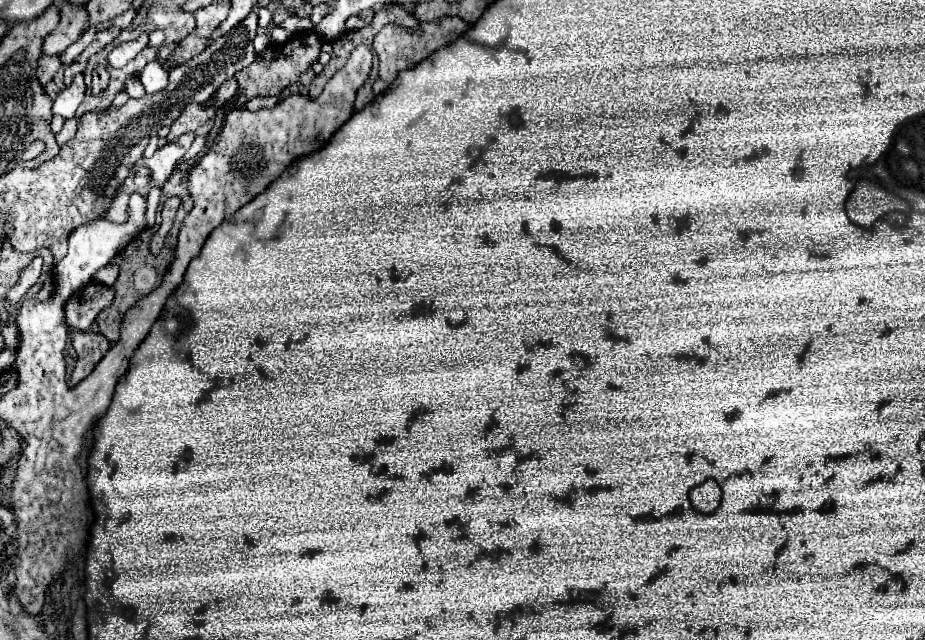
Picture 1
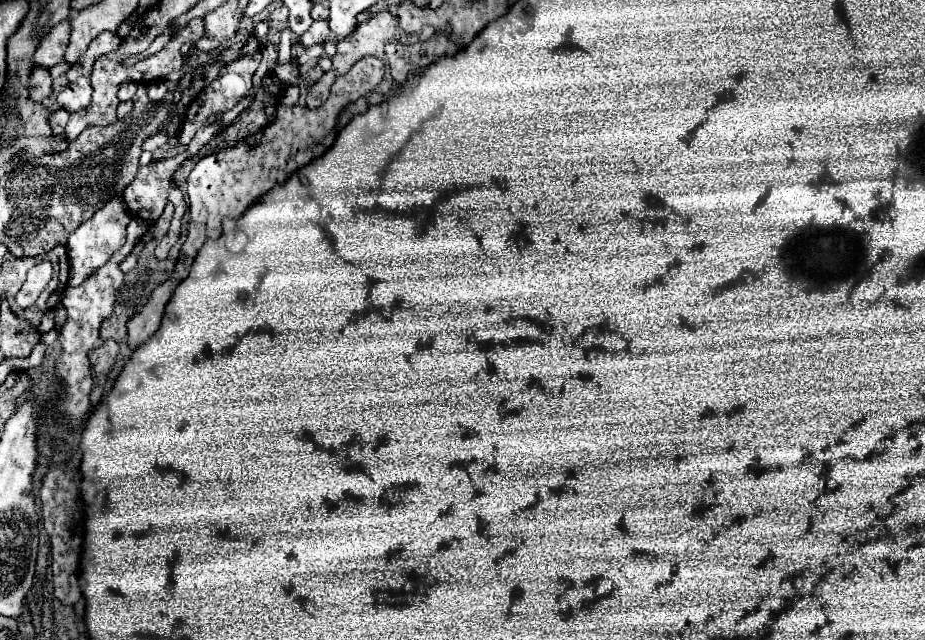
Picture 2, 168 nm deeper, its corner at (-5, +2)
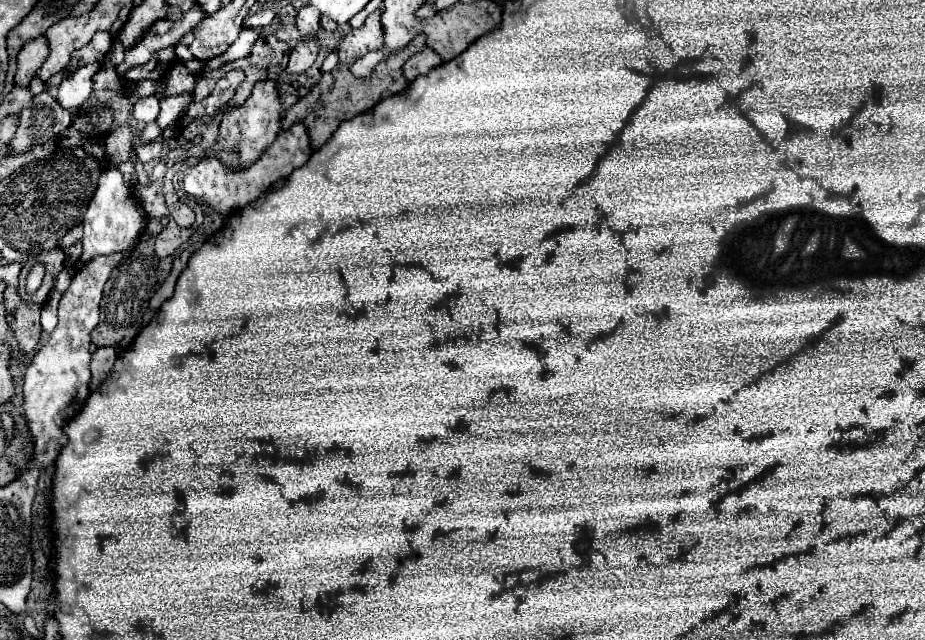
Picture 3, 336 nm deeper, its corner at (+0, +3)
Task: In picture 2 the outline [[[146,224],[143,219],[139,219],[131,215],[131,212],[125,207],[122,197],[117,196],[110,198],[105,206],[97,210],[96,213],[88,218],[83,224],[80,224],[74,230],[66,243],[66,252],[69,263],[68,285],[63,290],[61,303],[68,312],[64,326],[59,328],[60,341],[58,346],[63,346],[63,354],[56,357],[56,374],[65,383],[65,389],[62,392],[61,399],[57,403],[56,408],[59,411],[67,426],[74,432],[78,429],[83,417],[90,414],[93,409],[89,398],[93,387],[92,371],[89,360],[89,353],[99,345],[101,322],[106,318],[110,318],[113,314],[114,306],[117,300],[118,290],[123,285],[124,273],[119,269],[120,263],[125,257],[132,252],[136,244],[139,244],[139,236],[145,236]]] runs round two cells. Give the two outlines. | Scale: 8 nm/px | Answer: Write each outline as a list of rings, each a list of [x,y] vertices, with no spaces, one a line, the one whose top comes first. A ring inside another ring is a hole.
[[[122,197],[110,198],[105,206],[80,224],[74,230],[66,243],[66,252],[69,263],[68,286],[80,286],[93,271],[105,265],[113,254],[116,254],[126,244],[128,224],[134,216],[125,207]]]
[[[132,218],[128,224],[126,244],[113,254],[109,261],[98,270],[93,271],[80,286],[66,286],[61,296],[61,303],[68,312],[64,326],[59,328],[60,341],[58,346],[63,346],[63,354],[56,357],[56,374],[65,383],[65,389],[62,392],[61,399],[56,408],[59,411],[67,426],[74,432],[78,429],[83,417],[90,414],[93,409],[89,398],[93,387],[92,371],[89,360],[89,353],[99,345],[101,322],[110,318],[113,314],[114,306],[117,300],[118,290],[123,285],[124,273],[119,269],[120,263],[132,252],[136,244],[139,244],[139,236],[145,236],[146,224],[143,219]]]

